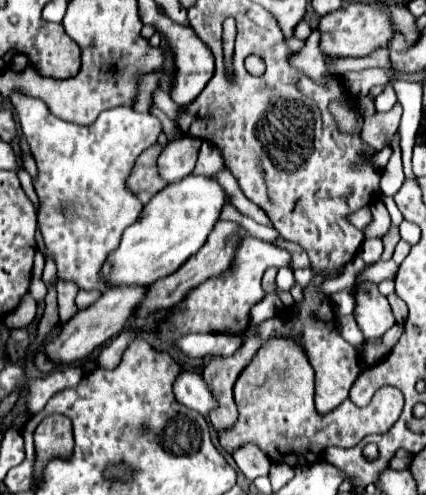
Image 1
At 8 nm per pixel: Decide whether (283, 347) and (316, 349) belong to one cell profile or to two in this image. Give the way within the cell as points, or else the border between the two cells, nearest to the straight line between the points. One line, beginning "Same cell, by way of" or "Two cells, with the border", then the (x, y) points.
Two cells, with the border (264, 343), (273, 336), (282, 336), (297, 339), (305, 347), (309, 362), (315, 371), (314, 403), (319, 414), (332, 412), (341, 402), (348, 399)

